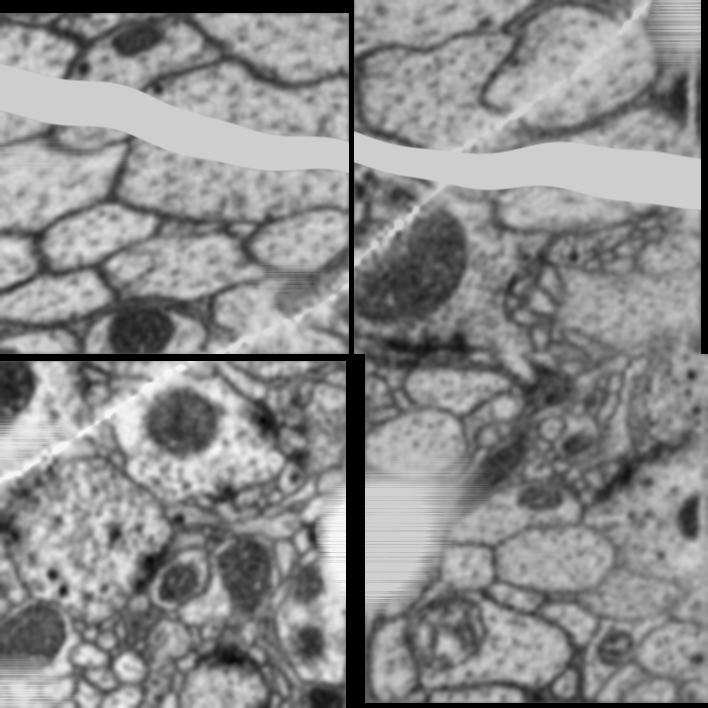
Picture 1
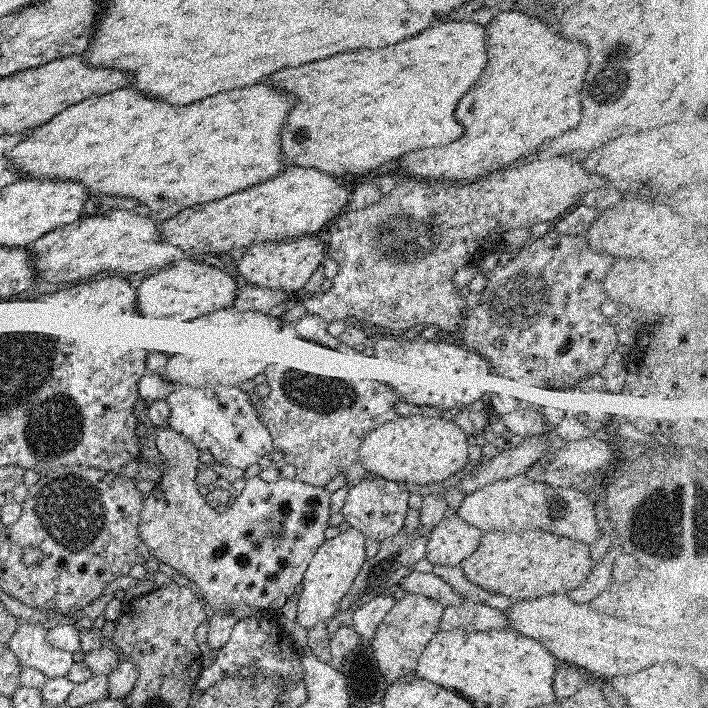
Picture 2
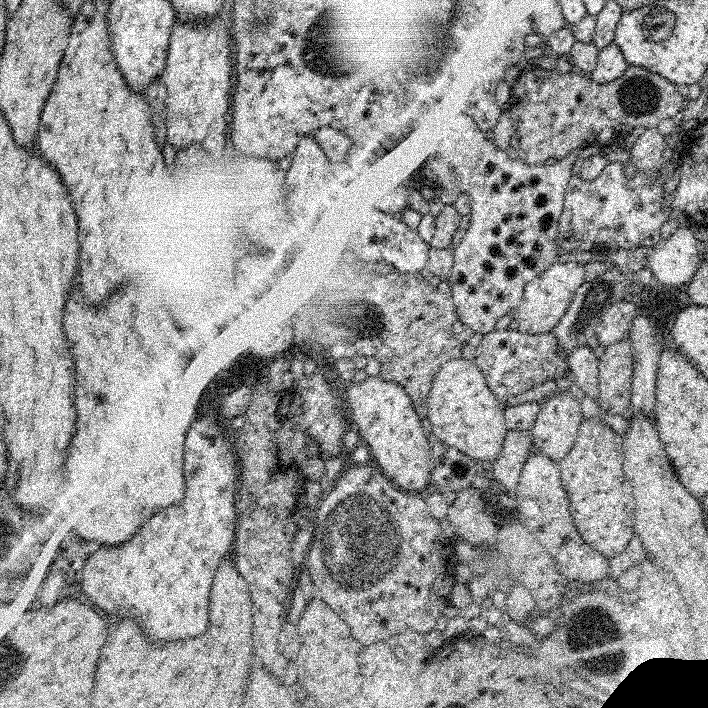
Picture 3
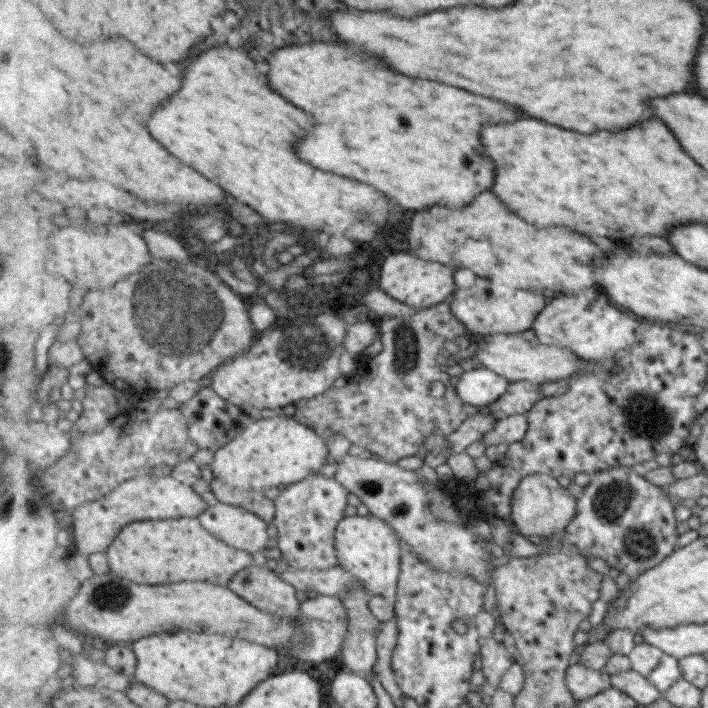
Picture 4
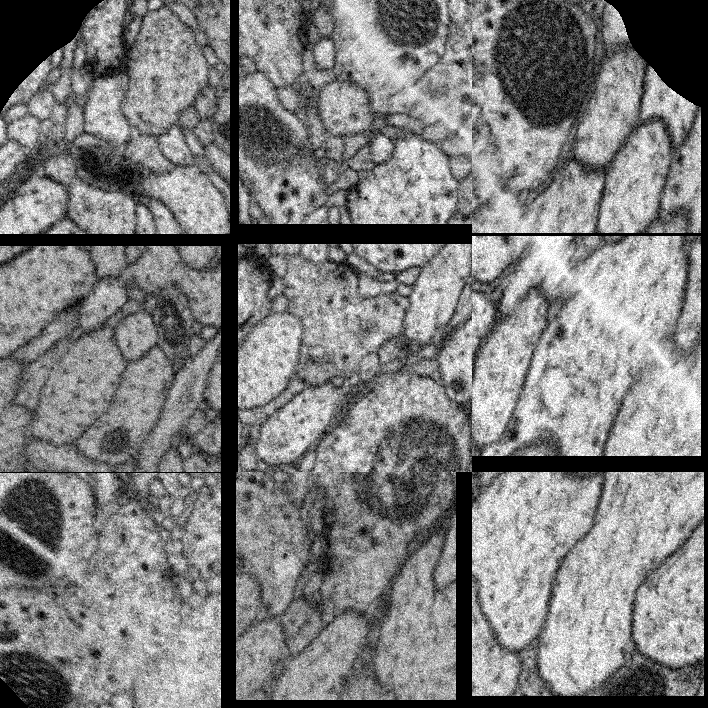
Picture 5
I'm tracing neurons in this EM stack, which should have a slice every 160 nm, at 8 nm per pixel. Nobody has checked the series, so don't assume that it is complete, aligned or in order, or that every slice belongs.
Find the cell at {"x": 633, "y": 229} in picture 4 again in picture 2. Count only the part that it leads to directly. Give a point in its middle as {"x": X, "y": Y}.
{"x": 120, "y": 145}

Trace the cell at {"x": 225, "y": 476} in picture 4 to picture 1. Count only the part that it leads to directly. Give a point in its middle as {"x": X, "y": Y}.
{"x": 423, "y": 444}

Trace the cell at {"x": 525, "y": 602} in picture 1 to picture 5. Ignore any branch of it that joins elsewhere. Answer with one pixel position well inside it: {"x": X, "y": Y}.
{"x": 106, "y": 295}

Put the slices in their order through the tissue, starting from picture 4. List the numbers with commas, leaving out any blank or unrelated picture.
4, 3, 2, 5, 1

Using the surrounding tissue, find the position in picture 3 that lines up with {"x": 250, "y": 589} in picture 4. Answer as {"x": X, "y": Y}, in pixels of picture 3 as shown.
{"x": 613, "y": 407}

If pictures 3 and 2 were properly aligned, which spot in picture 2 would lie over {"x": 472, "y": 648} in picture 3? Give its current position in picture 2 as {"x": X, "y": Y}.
{"x": 652, "y": 381}

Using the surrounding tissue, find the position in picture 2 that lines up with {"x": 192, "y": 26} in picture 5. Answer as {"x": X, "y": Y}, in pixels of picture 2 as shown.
{"x": 186, "y": 699}

